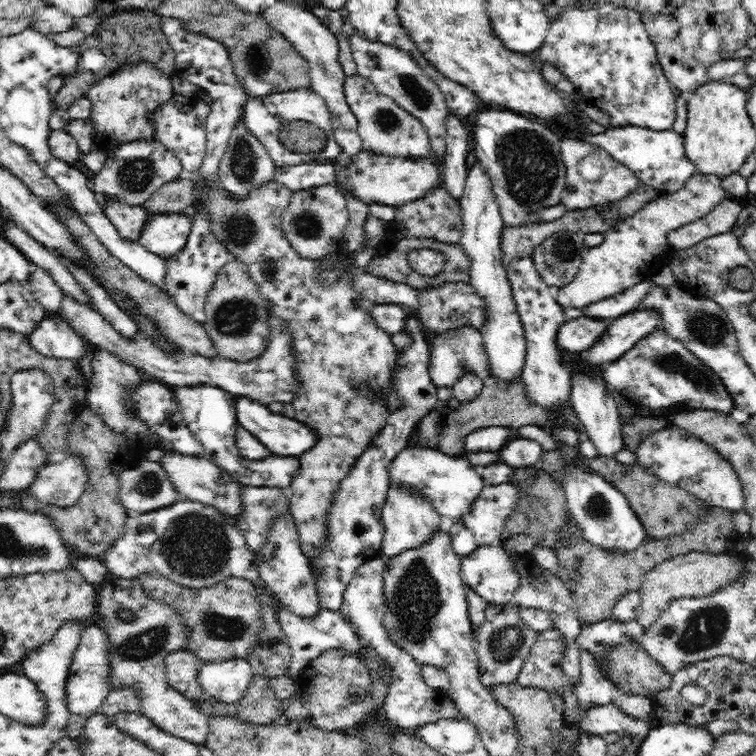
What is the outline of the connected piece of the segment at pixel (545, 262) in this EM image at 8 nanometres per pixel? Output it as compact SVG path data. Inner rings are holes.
M556 232L548 240L544 240L542 244L538 244L534 248L531 258L543 283L554 289L572 283L579 272L582 252L586 249L583 238L583 234L576 232Z

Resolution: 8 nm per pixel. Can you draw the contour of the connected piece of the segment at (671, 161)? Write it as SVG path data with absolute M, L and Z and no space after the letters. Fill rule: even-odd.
M609 126L592 132L582 139L604 149L618 162L626 165L643 184L651 186L660 197L680 190L698 173L694 163L686 156L683 135L672 130L650 130L639 126Z

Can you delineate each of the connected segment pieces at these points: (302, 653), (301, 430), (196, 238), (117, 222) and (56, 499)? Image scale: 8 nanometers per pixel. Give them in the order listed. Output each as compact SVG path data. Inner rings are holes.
M281 602L278 603L277 606L279 606L277 608L279 625L284 631L286 640L291 648L291 663L287 674L292 679L317 656L332 649L348 651L350 655L358 655L358 658L364 660L362 653L360 653L360 645L363 643L361 637L357 634L354 626L342 616L340 610L333 611L321 608L313 617L306 618L294 615L294 613Z
M237 395L233 400L233 408L235 408L235 416L237 416L239 426L249 429L249 431L269 449L272 456L300 457L302 454L305 454L306 451L310 451L316 447L318 440L320 440L320 435L318 435L316 429L310 428L309 425L302 424L301 421L298 421L296 418L273 413L267 406L248 397Z
M196 208L193 220L193 234L184 251L174 259L166 259L166 283L165 291L176 301L177 305L192 320L202 323L206 320L206 309L204 309L207 294L210 293L214 282L218 279L225 264L234 259L230 250L217 240L211 233L211 224L208 217Z
M113 200L100 204L104 215L110 219L118 233L132 243L138 243L149 224L148 210L145 207L128 207L126 204L114 203Z
M68 454L62 462L40 468L26 491L36 502L69 507L82 497L88 482L88 470L82 459Z

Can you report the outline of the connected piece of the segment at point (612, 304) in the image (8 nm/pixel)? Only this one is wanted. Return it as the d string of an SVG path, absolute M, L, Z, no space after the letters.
M642 280L642 282L632 288L628 288L621 295L612 296L609 299L588 305L582 311L584 316L597 319L611 318L628 314L631 310L634 310L639 304L640 300L650 293L652 286L652 280Z

